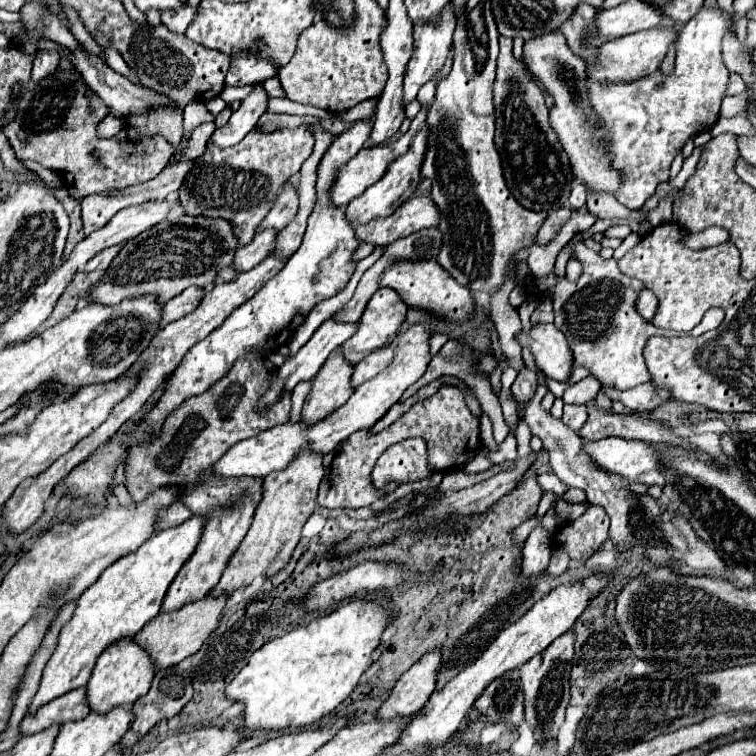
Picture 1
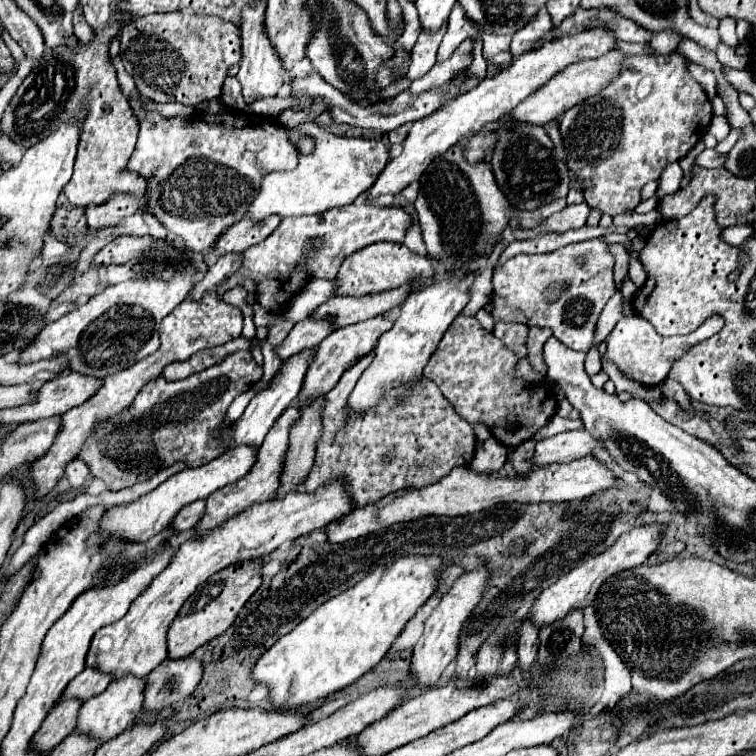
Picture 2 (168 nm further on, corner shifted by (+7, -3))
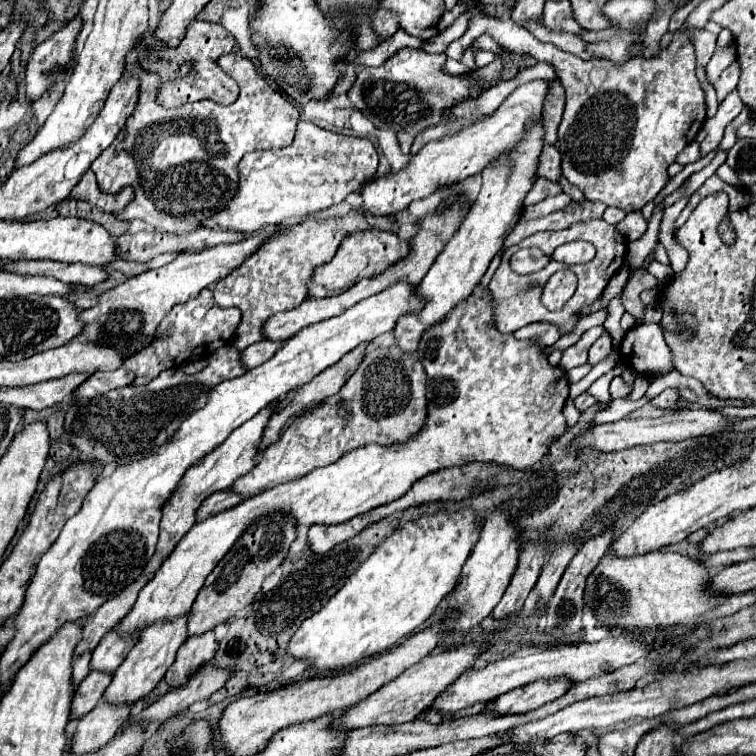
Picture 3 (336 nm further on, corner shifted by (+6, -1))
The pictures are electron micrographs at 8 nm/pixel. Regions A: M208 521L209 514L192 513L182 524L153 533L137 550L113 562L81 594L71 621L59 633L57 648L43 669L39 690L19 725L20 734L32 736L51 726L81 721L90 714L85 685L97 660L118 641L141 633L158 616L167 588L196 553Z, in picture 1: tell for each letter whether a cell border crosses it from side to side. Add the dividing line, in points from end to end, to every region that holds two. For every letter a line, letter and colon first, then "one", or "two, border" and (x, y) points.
A: two, border (84, 687), (74, 687), (43, 703), (35, 711), (28, 713)

